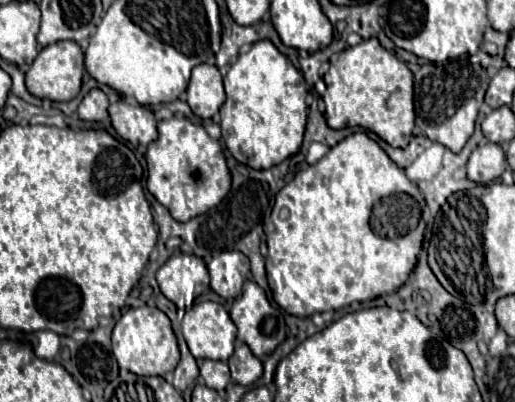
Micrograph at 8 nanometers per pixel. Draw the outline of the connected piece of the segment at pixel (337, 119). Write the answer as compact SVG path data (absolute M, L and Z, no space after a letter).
M377 38L363 40L357 46L343 50L323 76L327 86L322 96L327 125L335 130L345 126L361 126L375 132L389 146L405 148L411 140L415 110L413 110L413 74L403 60L387 52Z

